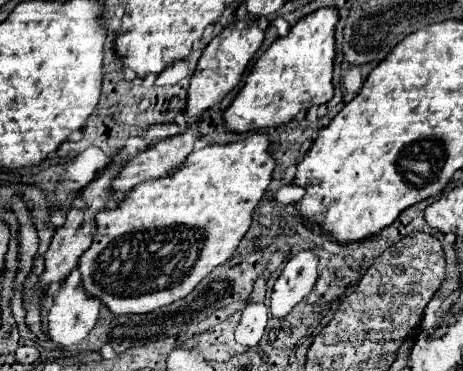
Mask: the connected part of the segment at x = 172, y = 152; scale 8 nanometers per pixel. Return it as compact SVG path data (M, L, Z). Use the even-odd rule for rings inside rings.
M190 128L184 134L160 140L158 144L140 152L132 160L128 160L128 164L112 180L112 190L128 192L140 182L168 176L170 170L178 168L186 160L186 156L192 152L192 144L198 138L198 130Z

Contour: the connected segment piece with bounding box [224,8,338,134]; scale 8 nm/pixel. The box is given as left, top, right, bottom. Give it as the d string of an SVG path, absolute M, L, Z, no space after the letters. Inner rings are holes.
M320 8L302 20L298 20L290 32L284 38L278 38L270 48L256 60L254 68L250 70L244 88L238 92L234 102L228 106L224 112L224 130L226 132L252 132L252 130L262 130L270 126L280 126L296 118L300 112L308 112L312 106L326 104L332 94L332 64L334 64L334 28L338 22L338 12L334 8Z

